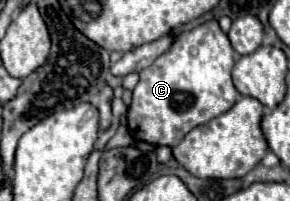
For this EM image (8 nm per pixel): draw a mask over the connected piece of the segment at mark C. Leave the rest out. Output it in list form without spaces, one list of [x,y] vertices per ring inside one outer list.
[[[215,19],[177,35],[169,51],[139,73],[139,83],[133,89],[133,101],[127,111],[131,135],[151,145],[175,147],[191,129],[229,111],[239,97],[231,81],[233,63],[235,51]]]

